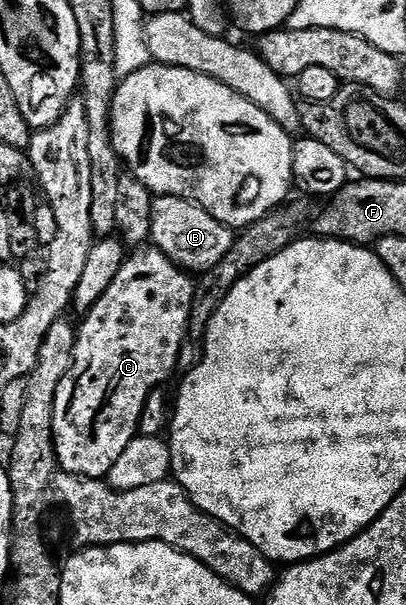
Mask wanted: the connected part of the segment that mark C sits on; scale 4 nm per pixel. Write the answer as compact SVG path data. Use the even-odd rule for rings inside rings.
M148 249L137 250L125 258L122 269L118 269L118 277L110 281L110 289L106 289L106 293L102 293L102 297L98 297L96 304L83 316L84 324L82 322L79 324L74 349L74 365L70 373L66 373L66 377L58 385L58 397L54 403L54 445L56 446L56 462L61 472L83 476L85 479L103 480L110 473L110 469L114 469L114 461L122 457L126 445L130 445L130 441L136 439L140 430L140 418L143 410L146 409L148 398L152 396L153 391L163 388L165 386L163 383L180 367L180 354L188 339L188 322L198 294L198 283L195 283L192 280L195 278L175 263L169 255L164 255L159 249L144 250Z

